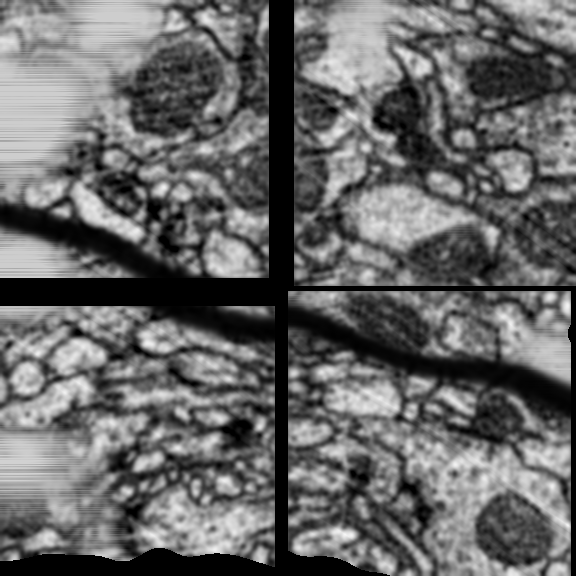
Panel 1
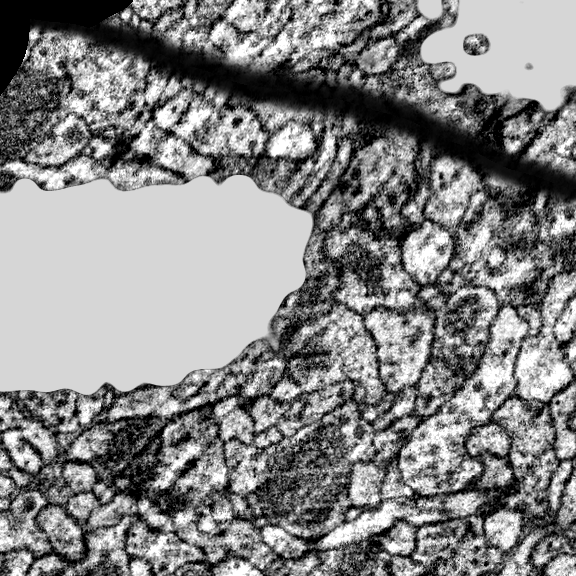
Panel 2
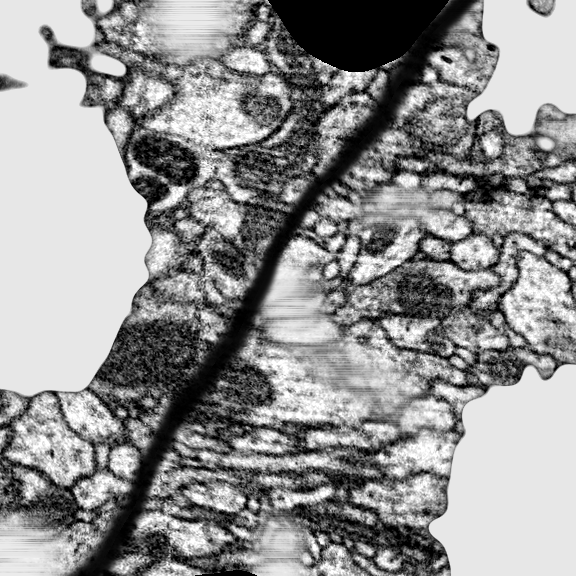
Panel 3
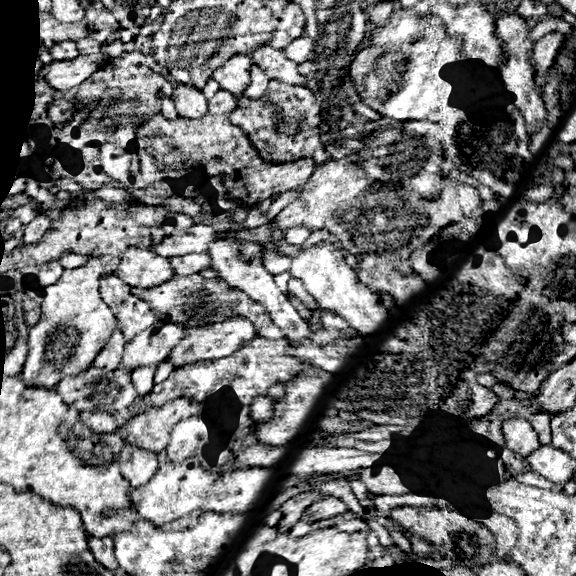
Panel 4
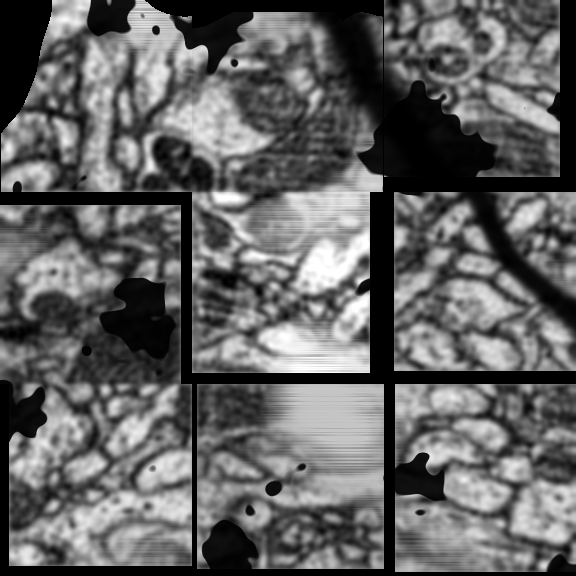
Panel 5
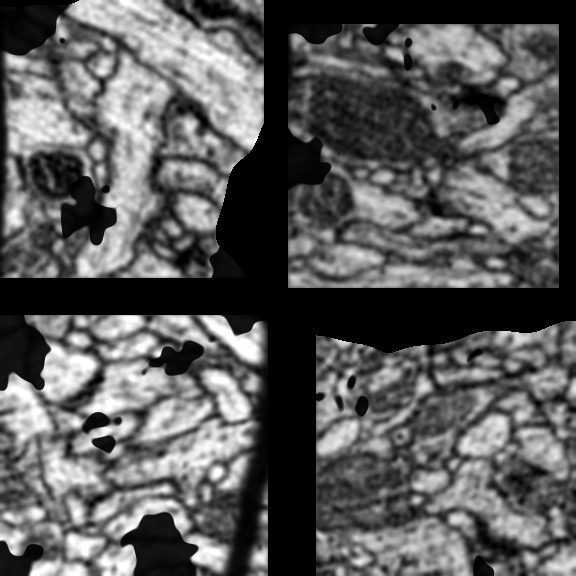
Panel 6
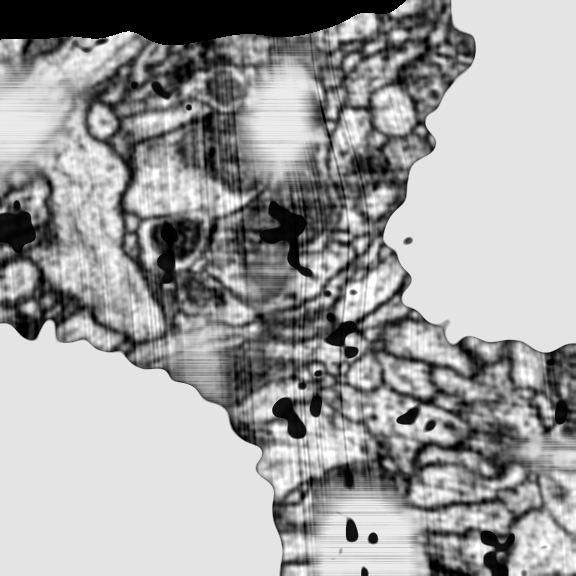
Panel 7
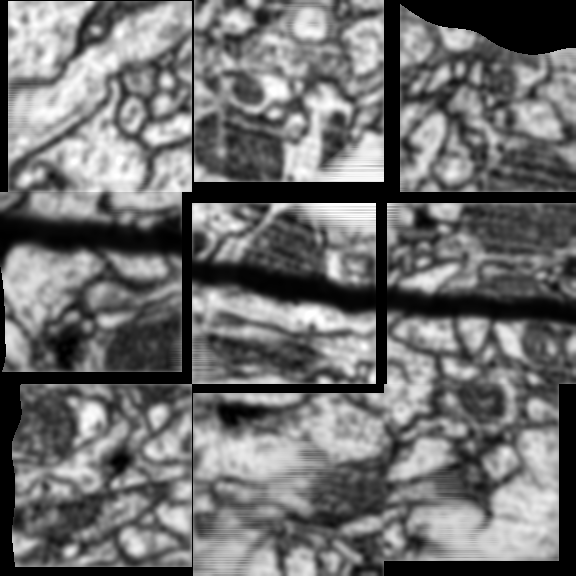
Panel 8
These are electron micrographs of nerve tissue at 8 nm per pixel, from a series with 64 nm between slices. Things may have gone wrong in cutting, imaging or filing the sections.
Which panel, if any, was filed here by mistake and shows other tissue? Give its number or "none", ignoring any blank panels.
2

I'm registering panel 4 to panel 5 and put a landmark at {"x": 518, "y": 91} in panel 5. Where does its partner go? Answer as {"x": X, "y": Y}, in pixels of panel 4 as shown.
{"x": 91, "y": 44}

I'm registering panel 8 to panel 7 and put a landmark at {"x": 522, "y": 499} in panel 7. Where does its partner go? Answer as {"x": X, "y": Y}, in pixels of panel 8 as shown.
{"x": 502, "y": 466}

